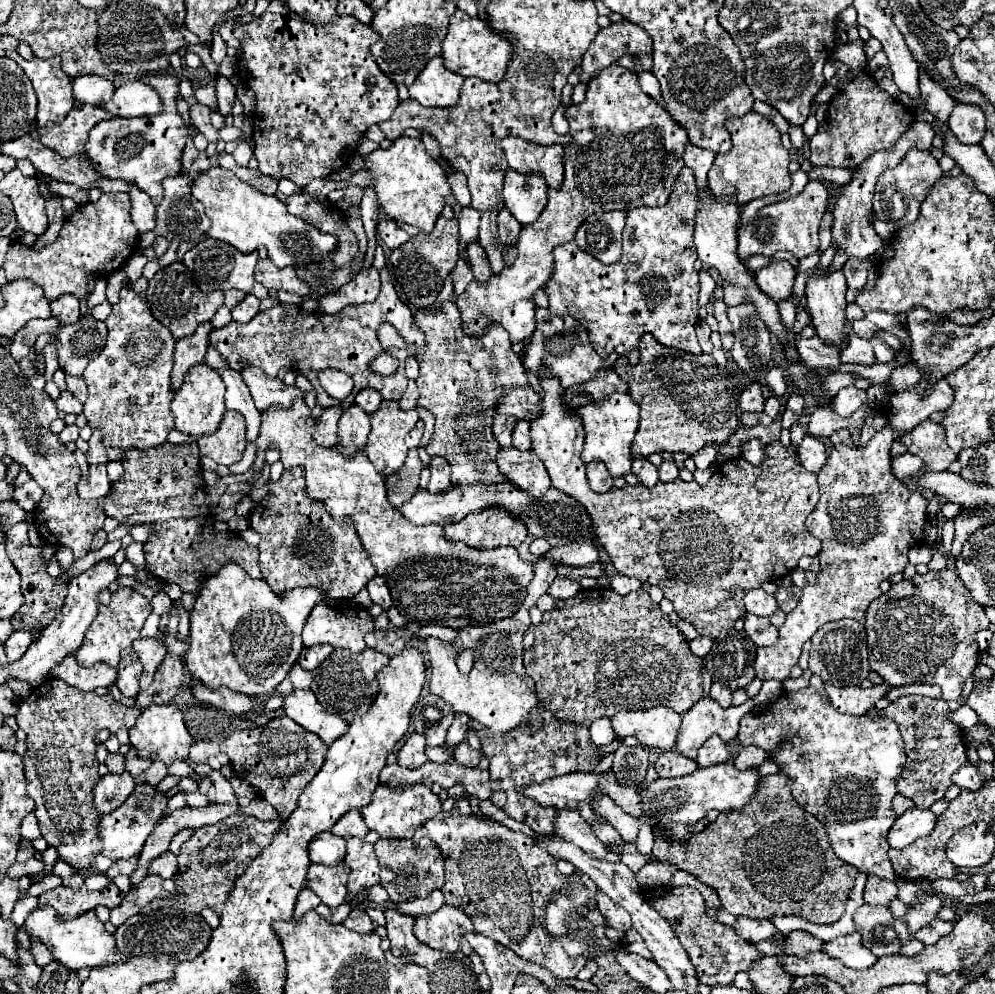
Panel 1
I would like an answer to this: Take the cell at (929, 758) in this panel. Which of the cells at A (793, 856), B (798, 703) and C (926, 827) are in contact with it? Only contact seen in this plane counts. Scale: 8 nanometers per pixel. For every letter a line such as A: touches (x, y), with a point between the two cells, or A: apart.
A: apart
B: touches (903, 743)
C: touches (922, 808)

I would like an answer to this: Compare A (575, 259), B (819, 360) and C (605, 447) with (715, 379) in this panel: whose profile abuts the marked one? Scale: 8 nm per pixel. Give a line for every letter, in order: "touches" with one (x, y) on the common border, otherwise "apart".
A: touches (657, 342)
B: apart
C: touches (638, 421)

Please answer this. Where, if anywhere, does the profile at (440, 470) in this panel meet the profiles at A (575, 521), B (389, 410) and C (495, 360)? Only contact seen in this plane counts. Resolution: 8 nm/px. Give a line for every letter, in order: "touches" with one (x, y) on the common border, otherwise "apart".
A: touches (437, 493)
B: apart
C: touches (449, 467)

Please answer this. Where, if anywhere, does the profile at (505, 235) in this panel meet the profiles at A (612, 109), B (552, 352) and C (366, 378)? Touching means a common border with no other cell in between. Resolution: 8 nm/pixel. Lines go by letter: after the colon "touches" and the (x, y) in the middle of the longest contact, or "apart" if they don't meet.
A: touches (518, 235)
B: apart
C: apart

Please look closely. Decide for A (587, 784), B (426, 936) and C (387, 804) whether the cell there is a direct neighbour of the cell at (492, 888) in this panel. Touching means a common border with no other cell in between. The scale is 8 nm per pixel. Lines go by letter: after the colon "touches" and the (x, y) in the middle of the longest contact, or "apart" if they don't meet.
A: apart
B: touches (462, 912)
C: touches (432, 817)

